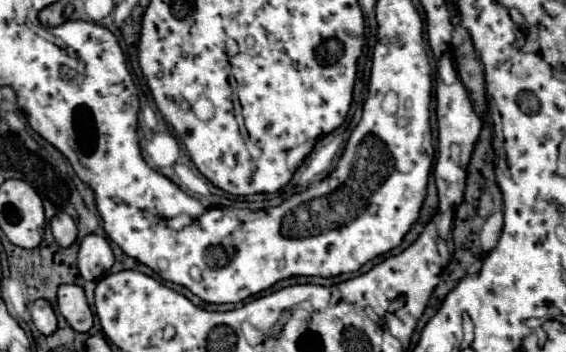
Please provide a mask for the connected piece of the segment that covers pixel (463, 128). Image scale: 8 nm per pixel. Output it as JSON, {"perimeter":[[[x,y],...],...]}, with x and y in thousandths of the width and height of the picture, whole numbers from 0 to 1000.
{"perimeter":[[[777,222],[770,227],[770,330],[774,352],[774,418],[767,506],[777,557],[777,608],[784,608],[802,574],[816,574],[820,563],[820,506],[827,500],[830,438],[845,403],[852,375],[852,341],[837,318],[832,284],[823,278],[823,250],[811,230],[802,239],[784,239]]]}

